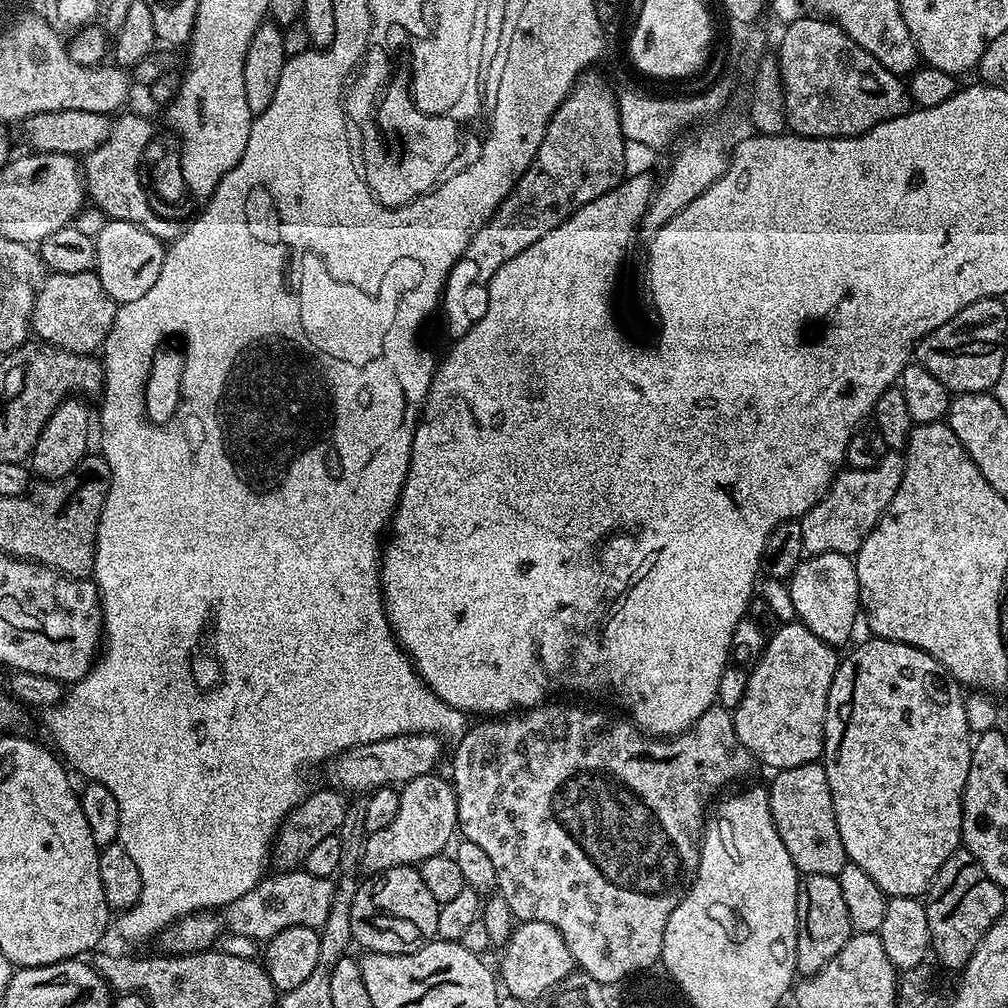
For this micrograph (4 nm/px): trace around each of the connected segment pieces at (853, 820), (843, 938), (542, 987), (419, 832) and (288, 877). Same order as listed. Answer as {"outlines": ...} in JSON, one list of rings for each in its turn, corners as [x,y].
{"outlines":[[[[868,638],[865,644],[860,644],[848,657],[841,659],[836,665],[836,673],[834,674],[834,682],[830,682],[830,694],[828,695],[828,705],[826,706],[826,718],[824,719],[824,754],[822,763],[826,770],[826,778],[830,786],[830,794],[834,802],[834,818],[838,822],[838,838],[842,838],[842,846],[846,850],[849,861],[851,863],[862,866],[862,870],[866,870],[866,874],[870,874],[870,878],[874,878],[874,882],[878,882],[878,886],[884,891],[884,895],[891,898],[893,896],[914,896],[923,897],[927,893],[928,888],[932,885],[932,880],[938,874],[938,870],[942,870],[942,866],[946,862],[946,858],[950,858],[961,847],[962,837],[960,835],[960,827],[962,826],[962,798],[964,797],[964,787],[966,786],[966,774],[970,774],[970,754],[974,743],[973,737],[968,731],[968,723],[966,722],[966,710],[964,709],[965,693],[962,691],[961,685],[949,676],[948,672],[938,661],[930,654],[926,654],[922,650],[918,650],[909,644],[903,644],[897,640],[881,640],[879,638]]],[[[810,874],[804,876],[798,890],[798,902],[796,903],[796,971],[801,977],[815,976],[842,946],[846,946],[848,939],[853,936],[850,914],[846,911],[846,902],[842,895],[842,886],[839,879],[826,874]]],[[[526,920],[517,923],[512,929],[512,936],[499,954],[499,983],[507,995],[519,1000],[535,1002],[539,996],[547,997],[552,989],[574,971],[574,961],[562,934],[558,934],[558,930],[546,922]]],[[[437,774],[419,776],[414,778],[410,783],[403,785],[399,789],[400,805],[398,814],[390,826],[385,826],[383,830],[367,833],[365,842],[363,871],[368,874],[385,872],[394,866],[406,866],[411,864],[418,866],[426,858],[441,855],[448,843],[453,843],[452,835],[455,837],[458,832],[458,802],[456,801],[456,789],[452,787],[447,779],[444,780]]],[[[280,870],[275,873],[265,875],[260,883],[250,890],[250,894],[242,894],[234,902],[230,902],[222,910],[224,924],[227,930],[234,936],[248,936],[257,942],[267,942],[274,938],[282,930],[290,930],[294,926],[306,926],[320,930],[326,922],[327,914],[330,913],[330,904],[333,901],[335,882],[334,879],[326,876],[315,876],[303,870]]]]}

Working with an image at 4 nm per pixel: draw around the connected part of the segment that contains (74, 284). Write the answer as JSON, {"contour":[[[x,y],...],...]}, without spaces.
{"contour":[[[95,271],[82,274],[52,272],[43,277],[36,289],[36,301],[32,307],[30,328],[41,341],[56,348],[65,348],[74,354],[96,354],[103,349],[104,340],[110,334],[117,305],[102,290],[102,282]]]}

